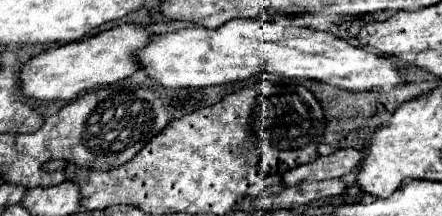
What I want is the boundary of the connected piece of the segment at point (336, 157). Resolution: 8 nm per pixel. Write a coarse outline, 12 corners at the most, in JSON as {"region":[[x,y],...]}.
{"region":[[354,148],[288,170],[284,186],[342,178],[358,166]]}

